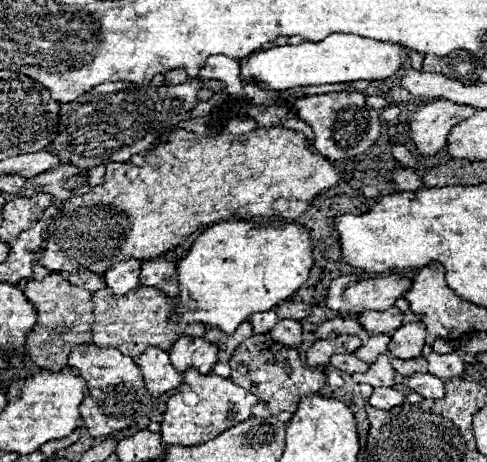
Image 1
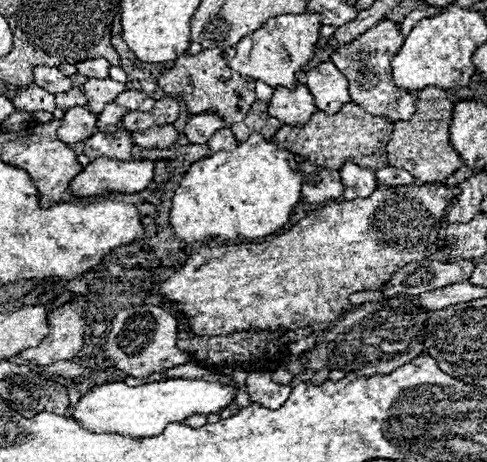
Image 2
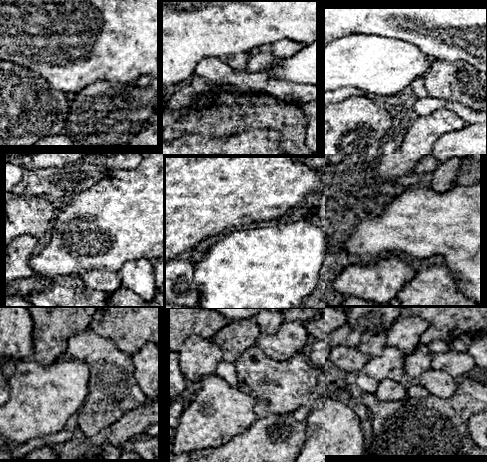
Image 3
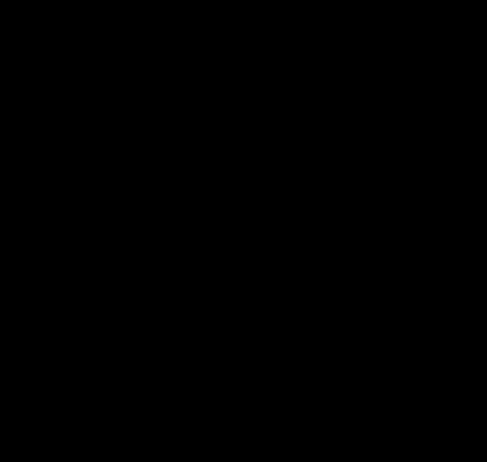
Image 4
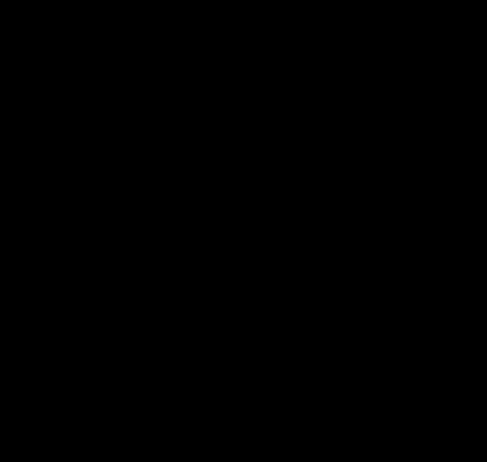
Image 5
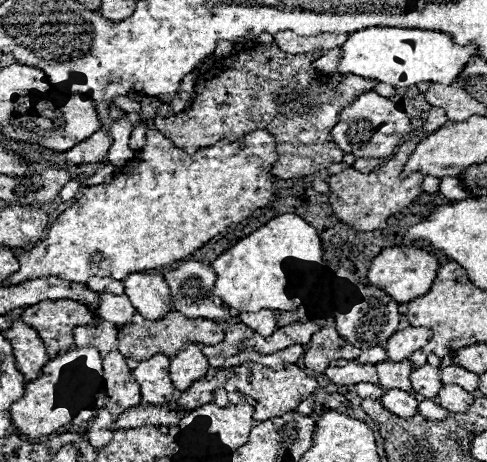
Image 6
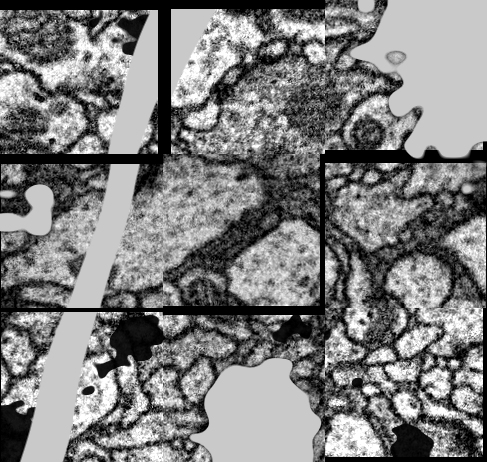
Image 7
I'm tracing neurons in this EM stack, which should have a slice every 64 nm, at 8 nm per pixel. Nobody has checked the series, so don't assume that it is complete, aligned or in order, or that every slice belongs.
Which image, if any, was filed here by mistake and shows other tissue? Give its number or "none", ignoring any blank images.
none

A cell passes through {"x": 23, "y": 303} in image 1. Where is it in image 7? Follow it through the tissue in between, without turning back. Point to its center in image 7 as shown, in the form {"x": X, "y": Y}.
{"x": 17, "y": 351}

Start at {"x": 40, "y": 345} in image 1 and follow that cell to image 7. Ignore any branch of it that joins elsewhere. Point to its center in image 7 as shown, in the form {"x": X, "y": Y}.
{"x": 39, "y": 317}

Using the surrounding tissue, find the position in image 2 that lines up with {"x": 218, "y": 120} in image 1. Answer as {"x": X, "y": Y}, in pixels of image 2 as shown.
{"x": 272, "y": 341}

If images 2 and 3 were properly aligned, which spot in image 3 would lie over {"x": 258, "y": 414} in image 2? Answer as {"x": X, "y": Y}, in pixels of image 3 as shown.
{"x": 224, "y": 50}

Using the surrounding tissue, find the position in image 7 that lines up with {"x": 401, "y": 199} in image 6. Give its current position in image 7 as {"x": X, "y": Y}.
{"x": 409, "y": 211}

